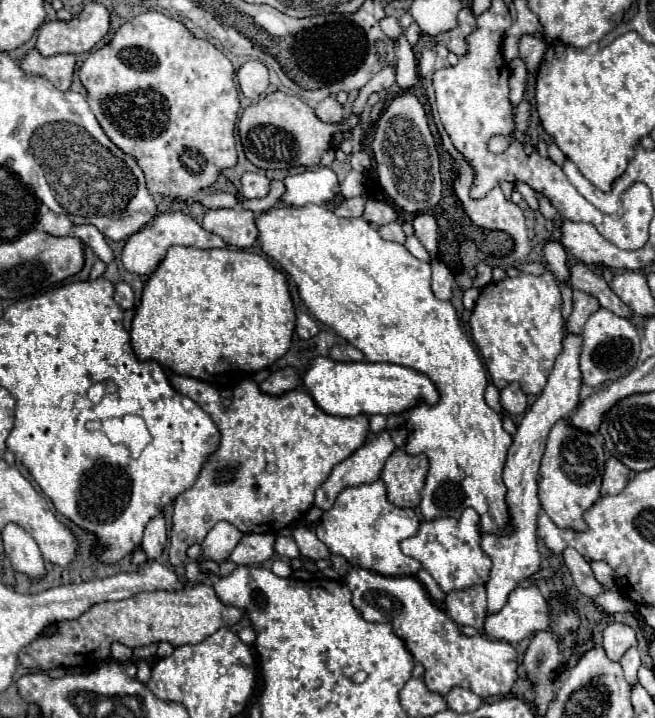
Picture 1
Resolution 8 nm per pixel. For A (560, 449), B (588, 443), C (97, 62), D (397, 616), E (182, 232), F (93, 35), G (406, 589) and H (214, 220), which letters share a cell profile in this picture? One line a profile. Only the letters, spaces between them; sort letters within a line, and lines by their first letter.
A B
C
D G
E
F
H

